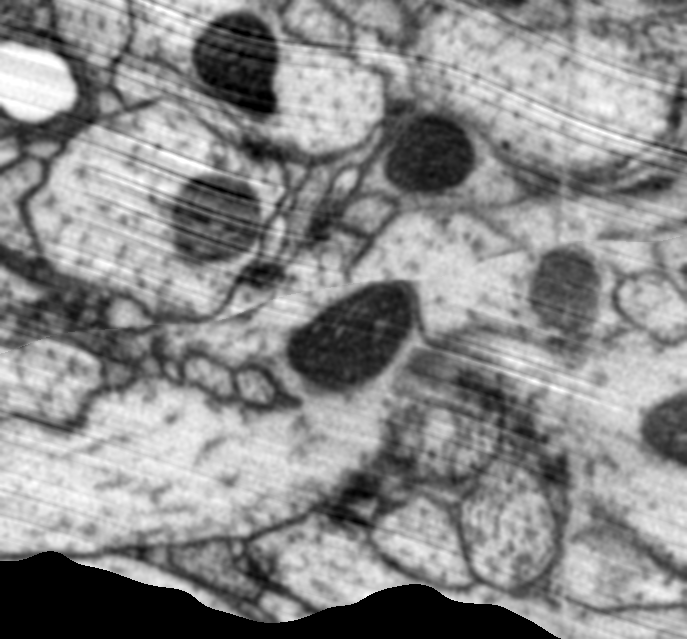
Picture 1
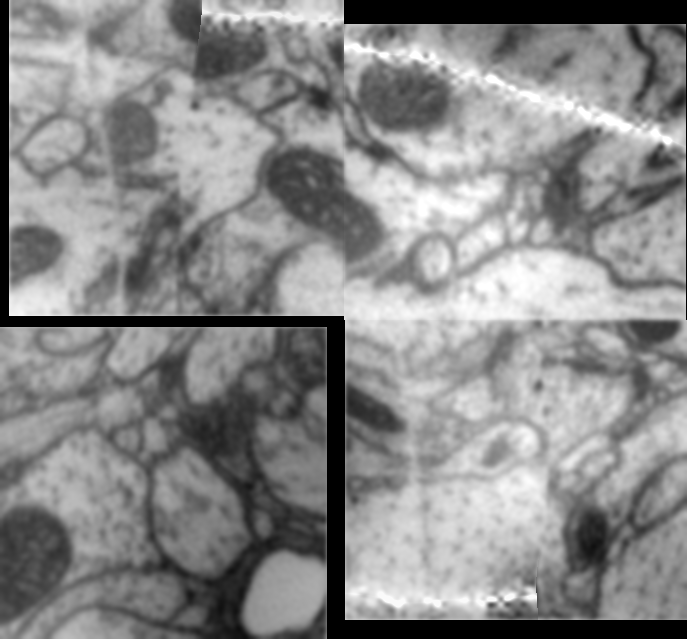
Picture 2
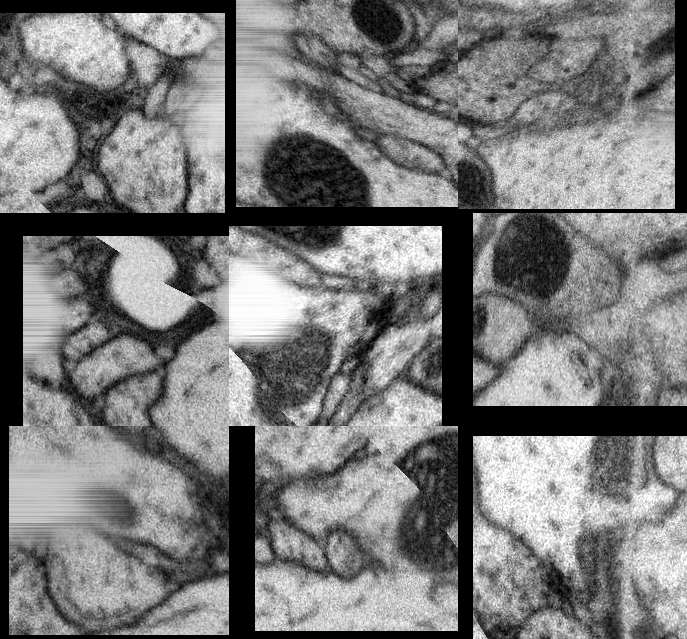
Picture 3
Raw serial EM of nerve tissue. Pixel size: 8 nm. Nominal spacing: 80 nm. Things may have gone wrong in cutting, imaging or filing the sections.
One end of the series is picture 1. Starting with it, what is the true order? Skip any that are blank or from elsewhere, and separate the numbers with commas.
1, 2, 3

